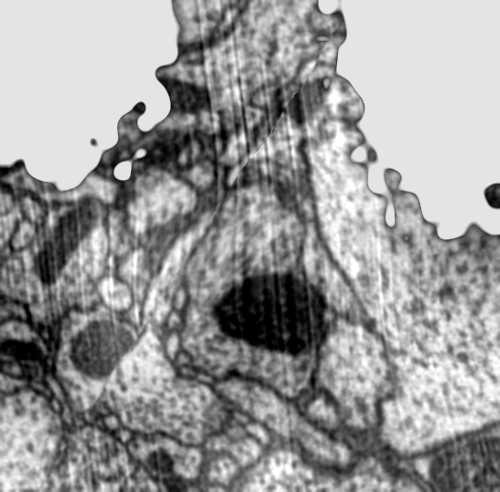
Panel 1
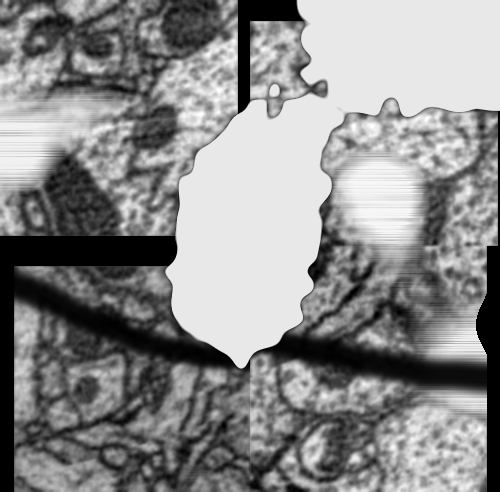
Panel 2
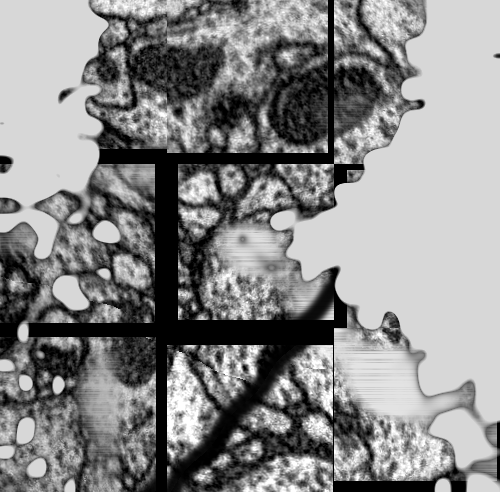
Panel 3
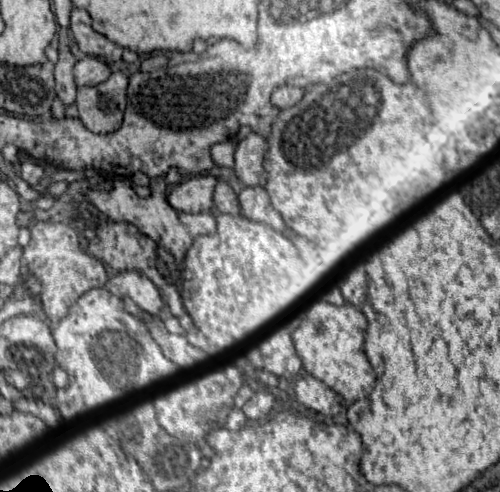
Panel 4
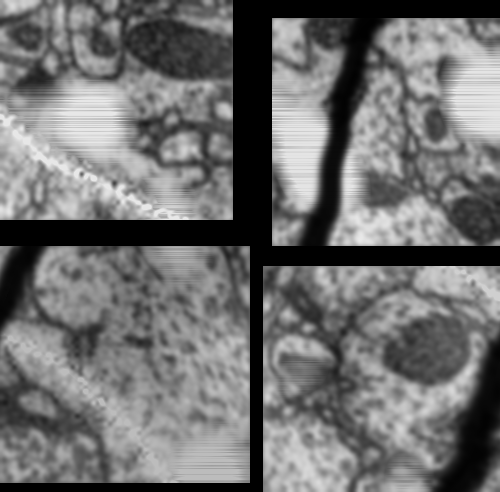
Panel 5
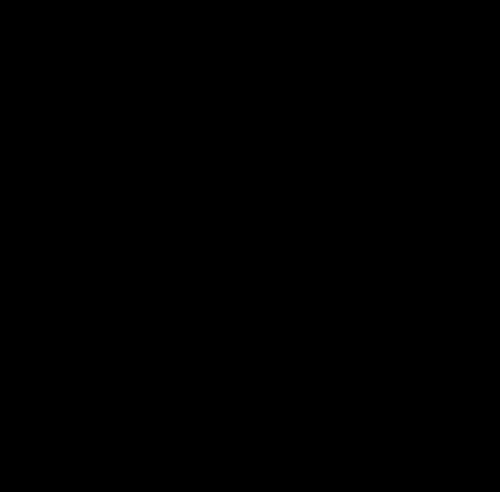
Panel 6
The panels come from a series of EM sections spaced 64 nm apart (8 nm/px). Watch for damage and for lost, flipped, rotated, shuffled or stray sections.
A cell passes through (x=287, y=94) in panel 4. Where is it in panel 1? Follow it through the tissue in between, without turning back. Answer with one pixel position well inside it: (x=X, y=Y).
(x=331, y=50)

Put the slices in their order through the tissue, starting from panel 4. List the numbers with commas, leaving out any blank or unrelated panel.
4, 5, 3, 2, 1

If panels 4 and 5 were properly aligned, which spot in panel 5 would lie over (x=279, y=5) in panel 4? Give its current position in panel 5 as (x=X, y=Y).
(x=330, y=33)

